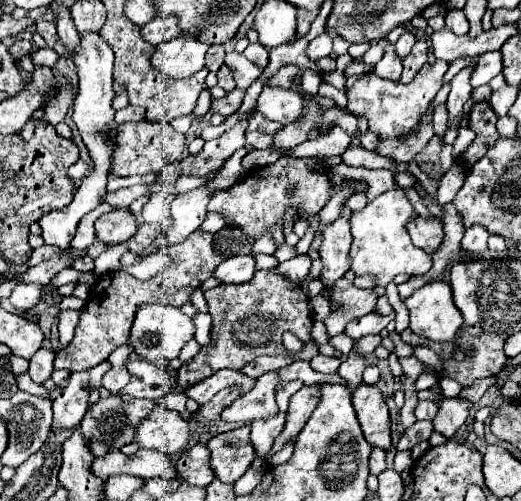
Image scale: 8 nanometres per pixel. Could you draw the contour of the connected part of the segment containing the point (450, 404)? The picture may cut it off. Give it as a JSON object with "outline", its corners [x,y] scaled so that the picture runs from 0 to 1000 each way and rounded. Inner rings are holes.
{"outline":[[[841,768],[833,780],[843,790],[845,814],[831,838],[831,850],[850,870],[866,874],[881,858],[881,850],[893,844],[908,806],[879,794],[854,794]]]}

